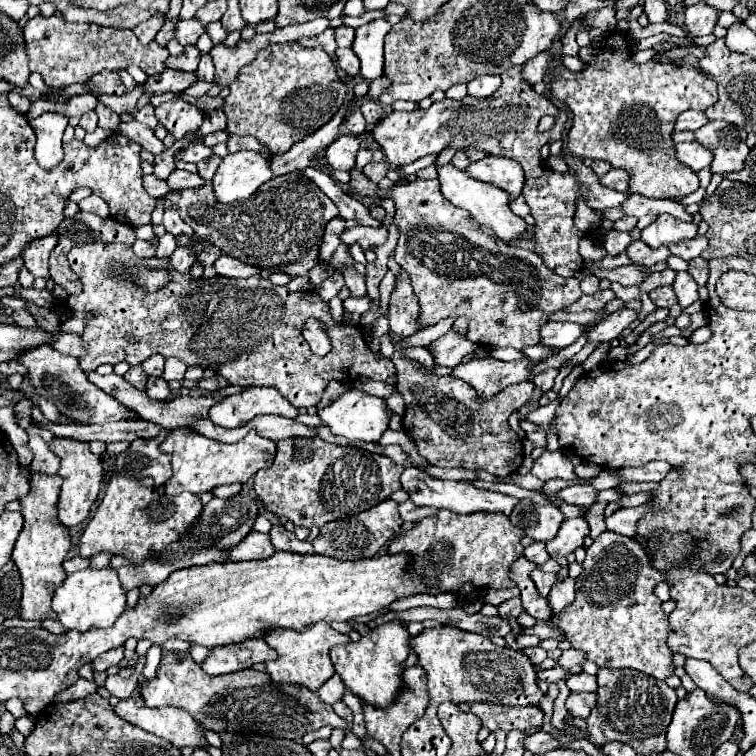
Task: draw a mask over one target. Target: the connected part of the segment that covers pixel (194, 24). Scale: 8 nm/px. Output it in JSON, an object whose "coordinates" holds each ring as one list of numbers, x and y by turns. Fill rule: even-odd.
{"coordinates":[[198,18,180,20,180,22,176,24,176,38,180,40,182,46,186,46,186,44,196,44,202,34,206,34,206,26,204,26]]}

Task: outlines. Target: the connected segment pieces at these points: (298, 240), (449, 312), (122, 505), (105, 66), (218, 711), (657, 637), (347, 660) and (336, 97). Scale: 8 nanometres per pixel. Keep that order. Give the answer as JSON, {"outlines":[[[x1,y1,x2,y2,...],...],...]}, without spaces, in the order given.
{"outlines":[[[284,174,280,178,272,178,266,184,252,194,252,198,246,198,244,202,234,202,232,206,224,206,216,202,214,190,210,184,198,186,198,188,182,188,182,190,170,190,164,196,164,208,178,206,180,218,192,226,194,234,198,234,202,240,212,242,222,250,222,254,234,256,244,264,260,266,262,270,270,272,284,272,290,276,304,276,312,266,318,264,318,248,322,242,322,234,326,224,338,216,336,204,318,188,312,180,308,180,302,174]],[[360,170,350,172,350,190,364,198,390,198,396,206,396,228,400,232,398,246,394,250,394,260,408,272,412,290,420,300,420,324,424,328,438,324,444,318,470,318,468,338,486,348,502,348,512,346,522,350,524,346,532,346,540,340,540,326,548,322,552,312,562,310,564,306,576,302,580,292,580,282,576,278,562,278,554,270,550,270,542,258,524,248,512,248,506,242,500,242,496,234,492,234,484,226,476,226,476,220,456,206,452,206,440,192,440,184,436,180,414,180,404,186,394,186,390,192,378,188,378,184,370,182]],[[114,474,108,482,106,494,88,522,82,540,80,540,80,556,94,556,96,552,110,550,114,554,130,558,134,564,140,564,150,550,160,552,172,542,176,542,182,534,190,530,202,510,200,500,194,494,178,494,166,496,158,494,150,478,134,480,122,474]],[[54,14,50,18,36,16,30,18,24,26,26,52,30,58,30,72,38,72,48,86,70,86,76,82,88,82,94,74,102,70,124,70,130,64,138,64,148,76,162,72,166,68,168,50,160,46,156,40,150,44,140,44,132,30,106,28,94,22,72,24,62,18,62,14]],[[164,650,158,674,150,682,144,682,142,690,146,706,182,708,190,712,192,718,204,728,214,732,244,732,254,728,256,734,300,740,304,734,322,726,346,728,346,722,332,710,332,706,324,704,320,696,306,686,276,684,266,672,256,672,250,668,224,676,208,676,190,656,180,658,170,650]],[[604,532,586,550,584,572,576,580,576,598,568,606,568,610,564,610,564,616,560,616,560,630,564,632,572,648,582,650,586,660,592,660,600,668,634,668,658,680,666,680,674,674,672,652,666,648,668,614,662,612,662,602,652,592,654,586,662,580,664,572,652,568,648,554,634,538,616,532]],[[400,620,380,624,370,630,370,634,360,636,356,642,346,642,344,646,332,646,330,658,336,672,342,676,344,684,364,702,372,706,388,706,402,688,402,662,410,652,410,634]],[[298,42,270,44,254,62,244,66,224,102,228,132,254,136,272,154,284,154,292,144,322,128,340,110,348,86,340,80,334,60,322,48,304,48]]]}

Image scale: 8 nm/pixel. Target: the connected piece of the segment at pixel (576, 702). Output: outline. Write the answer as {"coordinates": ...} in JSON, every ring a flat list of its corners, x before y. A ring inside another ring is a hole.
{"coordinates":[[570,692,570,696,566,698,566,710,572,716,588,718,588,714,594,706,596,706,596,694,592,694,592,692]]}

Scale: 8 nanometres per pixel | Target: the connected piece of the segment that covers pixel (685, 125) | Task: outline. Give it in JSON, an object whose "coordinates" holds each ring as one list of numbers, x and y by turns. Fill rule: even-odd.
{"coordinates":[[688,110,688,112,682,112,676,120,676,130,698,130,700,126,708,124,710,120,706,118,704,112,696,112,696,110]]}

